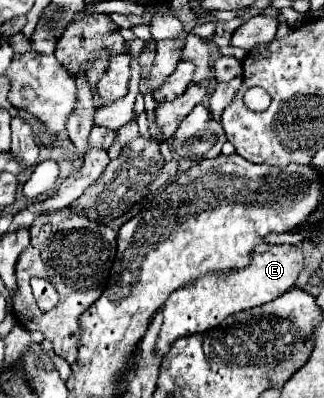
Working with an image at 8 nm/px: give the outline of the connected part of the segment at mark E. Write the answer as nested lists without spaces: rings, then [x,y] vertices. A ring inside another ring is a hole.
[[[258,244],[256,252],[252,252],[252,260],[246,268],[232,272],[228,276],[206,274],[206,276],[198,278],[192,286],[176,290],[166,300],[166,306],[162,308],[164,324],[160,328],[154,352],[158,356],[164,356],[164,354],[168,354],[174,340],[178,340],[182,336],[212,330],[236,312],[250,310],[250,308],[256,308],[258,304],[272,302],[274,298],[282,296],[284,292],[288,292],[294,286],[294,282],[302,270],[304,270],[304,254],[295,245]]]

